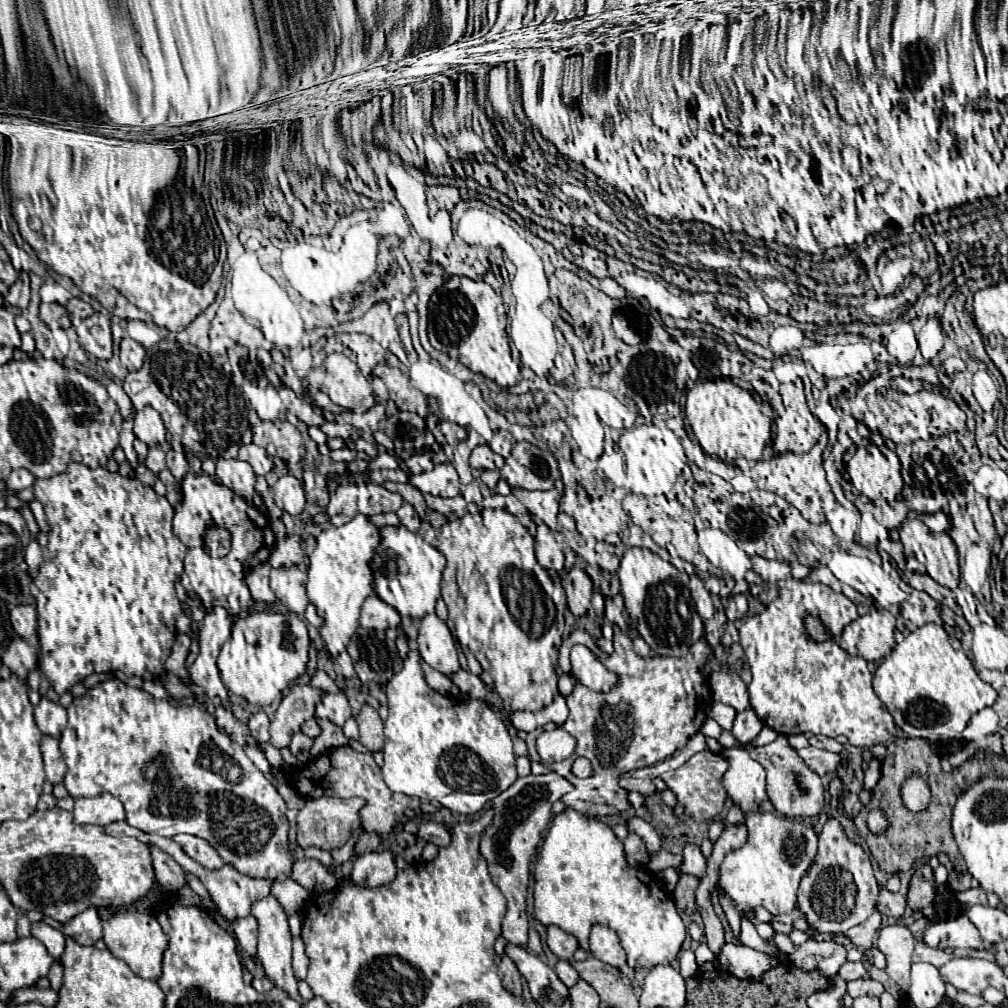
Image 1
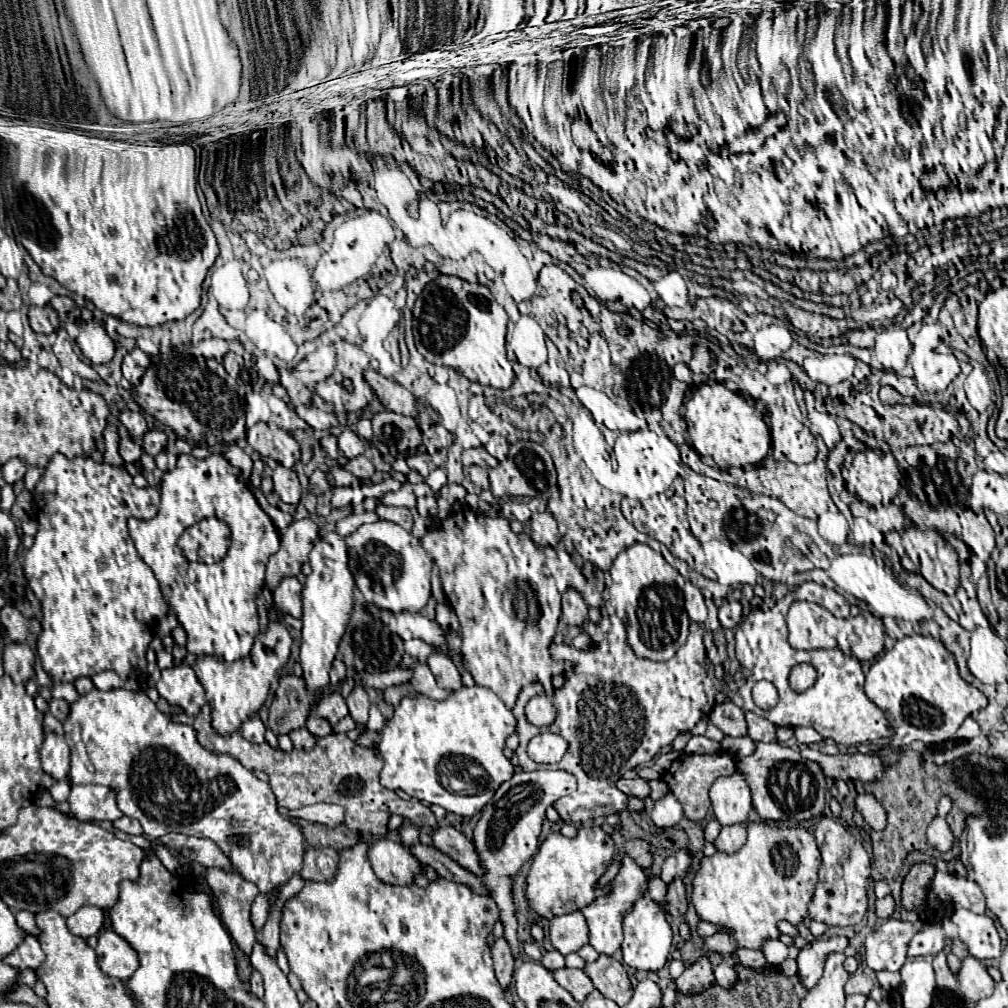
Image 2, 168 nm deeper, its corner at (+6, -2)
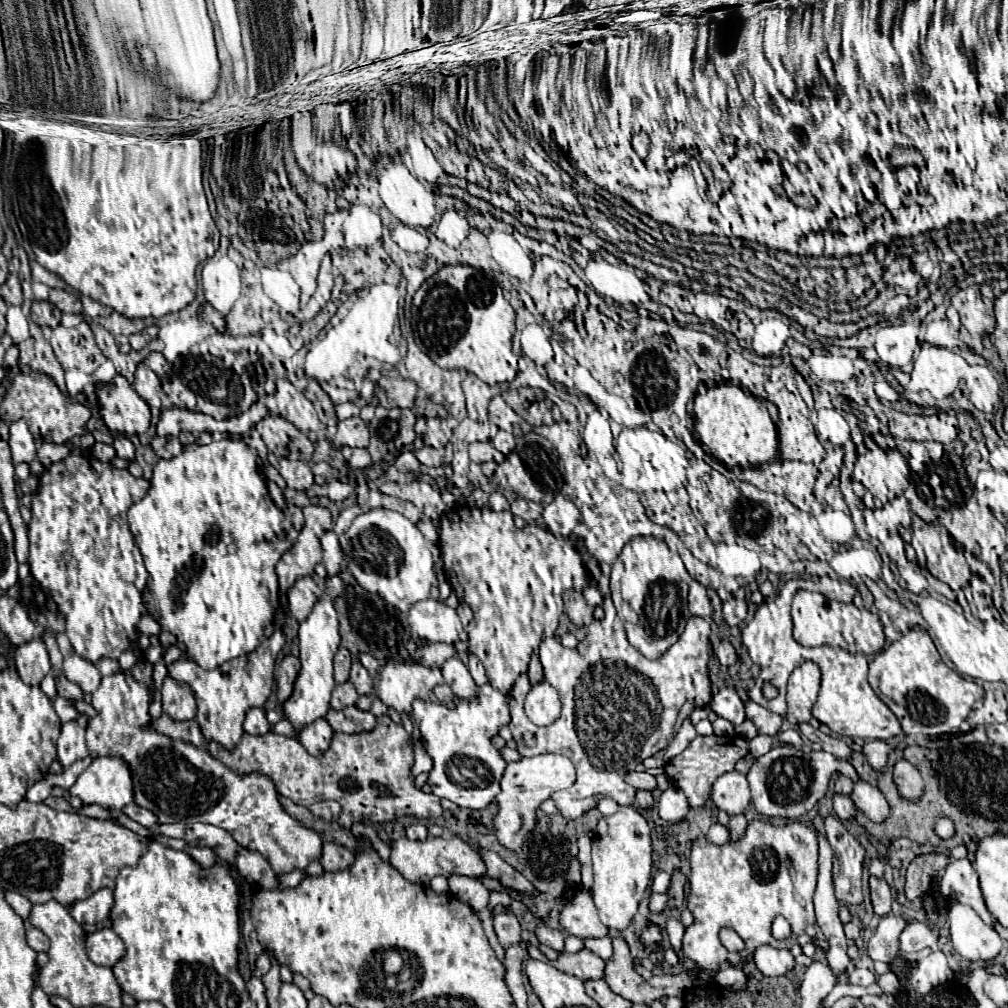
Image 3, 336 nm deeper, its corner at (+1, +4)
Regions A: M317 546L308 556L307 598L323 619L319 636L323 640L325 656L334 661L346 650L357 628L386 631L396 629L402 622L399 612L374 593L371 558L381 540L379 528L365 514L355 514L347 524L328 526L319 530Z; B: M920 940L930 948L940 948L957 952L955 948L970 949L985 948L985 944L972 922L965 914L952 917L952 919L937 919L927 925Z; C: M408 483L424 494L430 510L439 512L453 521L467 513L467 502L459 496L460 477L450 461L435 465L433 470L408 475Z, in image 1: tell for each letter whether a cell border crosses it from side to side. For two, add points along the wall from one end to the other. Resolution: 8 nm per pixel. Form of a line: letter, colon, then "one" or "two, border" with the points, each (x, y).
A: two, border (374, 593), (371, 593), (361, 604), (358, 617), (358, 624), (360, 626)
B: one
C: two, border (424, 494), (431, 493), (446, 497), (458, 495)

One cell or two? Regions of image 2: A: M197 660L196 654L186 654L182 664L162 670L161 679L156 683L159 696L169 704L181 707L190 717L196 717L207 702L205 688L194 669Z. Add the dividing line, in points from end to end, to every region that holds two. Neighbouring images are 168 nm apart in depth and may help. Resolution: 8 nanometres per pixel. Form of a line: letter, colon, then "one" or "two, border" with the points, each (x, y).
A: one

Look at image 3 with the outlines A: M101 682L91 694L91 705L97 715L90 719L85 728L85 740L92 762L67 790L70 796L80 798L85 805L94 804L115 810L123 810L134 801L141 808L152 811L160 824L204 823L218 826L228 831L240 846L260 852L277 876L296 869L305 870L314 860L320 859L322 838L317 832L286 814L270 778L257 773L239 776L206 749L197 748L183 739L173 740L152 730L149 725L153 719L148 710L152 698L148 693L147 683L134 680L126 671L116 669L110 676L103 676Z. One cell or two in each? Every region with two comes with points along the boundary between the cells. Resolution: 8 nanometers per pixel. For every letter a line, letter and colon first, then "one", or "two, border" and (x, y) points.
A: two, border (92, 757), (99, 754), (113, 754), (121, 757), (127, 763), (132, 780), (134, 800)

